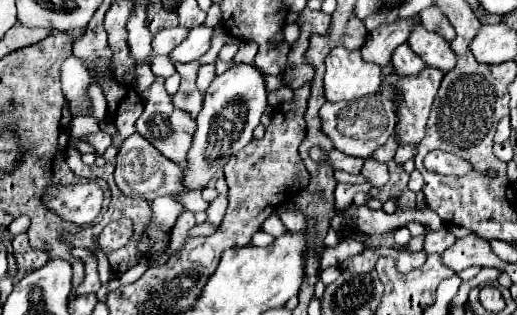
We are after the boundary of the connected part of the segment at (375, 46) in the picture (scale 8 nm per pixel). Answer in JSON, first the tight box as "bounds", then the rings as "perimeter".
{"bounds":[361,18,419,68],"perimeter":[[[419,18],[405,20],[403,28],[399,28],[399,22],[401,20],[389,22],[389,24],[381,24],[373,32],[369,32],[367,42],[361,48],[361,54],[363,54],[365,62],[373,62],[373,64],[377,64],[381,68],[389,66],[393,50],[397,46],[401,46],[403,42],[407,42],[409,30],[413,30],[413,22],[419,22]]]}

